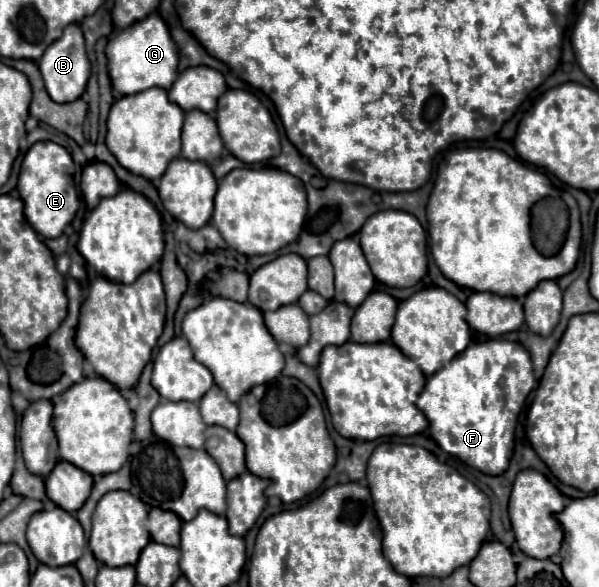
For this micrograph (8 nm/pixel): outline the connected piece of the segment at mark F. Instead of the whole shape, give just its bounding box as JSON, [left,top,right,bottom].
[416,339,539,475]

